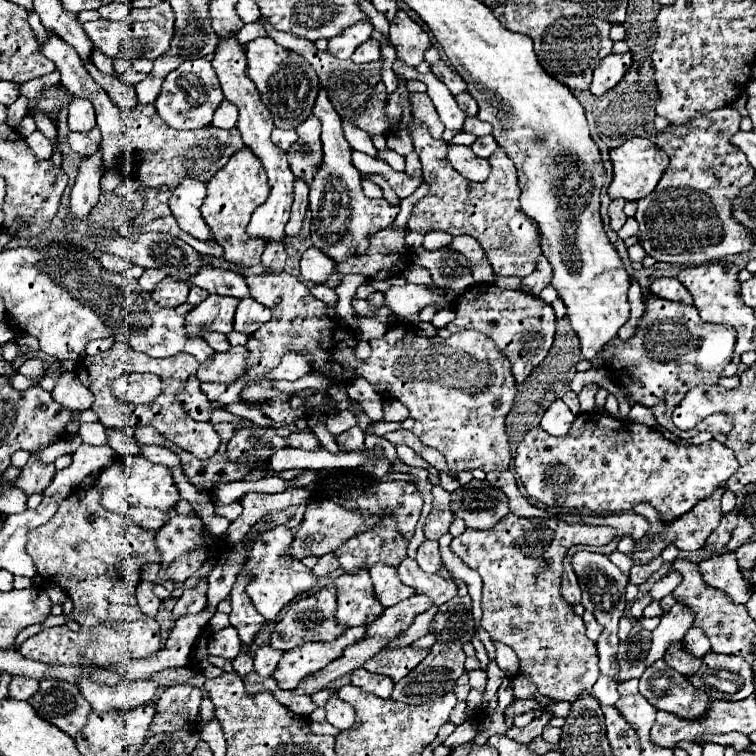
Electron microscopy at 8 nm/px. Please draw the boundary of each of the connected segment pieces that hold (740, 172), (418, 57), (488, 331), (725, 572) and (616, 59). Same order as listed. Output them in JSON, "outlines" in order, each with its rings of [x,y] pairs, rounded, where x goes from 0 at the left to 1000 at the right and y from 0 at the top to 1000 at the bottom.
{"outlines":[[[[962,140],[930,153],[919,153],[903,167],[888,164],[880,172],[869,175],[869,193],[882,201],[888,214],[882,220],[882,228],[874,233],[866,254],[843,267],[843,283],[840,283],[840,291],[845,294],[843,315],[856,339],[864,339],[869,347],[896,347],[919,352],[993,331],[996,325],[993,310],[967,286],[967,267],[978,259],[980,249],[996,238],[999,230],[983,201],[978,201],[978,196],[964,190],[964,183],[972,175],[978,175],[978,159],[980,159],[978,148]]],[[[528,13],[522,32],[515,34],[515,53],[525,66],[525,77],[541,87],[552,87],[560,79],[560,69],[570,61],[567,48],[536,19],[536,13]]],[[[657,376],[626,378],[604,394],[602,410],[604,421],[589,434],[594,439],[631,437],[647,444],[676,476],[679,497],[684,505],[692,505],[705,492],[705,487],[724,471],[734,447],[734,413],[729,402],[689,384],[665,384]]],[[[970,730],[938,738],[938,741],[927,743],[925,751],[927,751],[930,767],[938,775],[962,783],[962,788],[967,788],[975,799],[985,799],[993,791],[996,778],[993,778],[991,767],[985,767],[980,762],[980,757],[975,751],[975,738]]],[[[832,69],[803,74],[803,79],[798,79],[792,85],[792,90],[787,90],[779,122],[784,127],[798,127],[803,119],[808,119],[827,101],[832,87],[835,87],[835,71]]]]}

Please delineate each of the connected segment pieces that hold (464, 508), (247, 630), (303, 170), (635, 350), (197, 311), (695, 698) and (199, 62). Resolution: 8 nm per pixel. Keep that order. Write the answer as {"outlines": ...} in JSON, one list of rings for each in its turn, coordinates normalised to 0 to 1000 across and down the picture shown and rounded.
{"outlines":[[[[610,643],[599,651],[597,675],[602,683],[612,685],[620,698],[628,701],[647,701],[652,698],[665,683],[673,680],[671,656],[655,646],[620,646]]],[[[319,757],[313,762],[313,770],[306,778],[306,786],[303,786],[303,794],[306,794],[306,802],[308,802],[308,810],[303,812],[306,815],[306,828],[313,831],[316,844],[321,849],[321,854],[327,854],[327,857],[335,852],[337,839],[351,825],[348,815],[337,807],[337,802],[332,799],[332,791],[324,783],[327,770],[332,770],[329,765],[332,765],[329,759]]],[[[409,153],[406,161],[401,161],[396,169],[390,169],[396,183],[382,198],[382,217],[385,228],[393,235],[401,235],[406,243],[411,243],[414,230],[419,228],[427,201],[425,201],[425,161],[417,153]]],[[[858,384],[851,392],[853,399],[853,415],[845,423],[843,442],[824,452],[813,447],[795,468],[792,474],[798,476],[800,487],[811,497],[811,503],[832,516],[832,526],[843,534],[851,534],[864,542],[869,558],[888,569],[898,579],[914,579],[922,571],[954,571],[964,574],[970,566],[968,553],[960,548],[946,546],[938,549],[925,563],[903,571],[898,569],[888,548],[893,537],[903,529],[903,524],[927,508],[948,508],[954,489],[967,479],[970,474],[970,460],[972,460],[972,447],[975,439],[956,431],[956,429],[938,429],[927,423],[925,413],[917,405],[885,399],[877,394],[866,394]]],[[[274,392],[247,415],[247,439],[263,444],[269,434],[303,442],[308,437],[308,415],[316,397],[300,392]]],[[[869,873],[845,897],[845,915],[869,939],[888,942],[903,952],[925,952],[935,944],[940,923],[919,910],[906,894],[898,894],[877,873]]],[[[261,77],[242,82],[231,95],[226,95],[218,103],[213,124],[205,132],[205,140],[213,159],[226,169],[255,172],[279,164],[282,148],[287,146],[292,132],[295,132],[295,122],[290,116],[290,106],[284,101],[284,93],[279,90],[279,82],[271,77]]]]}

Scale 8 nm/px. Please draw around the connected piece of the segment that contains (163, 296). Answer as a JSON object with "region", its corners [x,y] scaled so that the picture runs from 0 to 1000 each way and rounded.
{"region":[[[226,368],[213,370],[205,384],[200,386],[202,397],[208,402],[213,402],[216,407],[234,407],[237,402],[242,402],[247,397],[250,389],[250,376],[247,373],[231,373]]]}

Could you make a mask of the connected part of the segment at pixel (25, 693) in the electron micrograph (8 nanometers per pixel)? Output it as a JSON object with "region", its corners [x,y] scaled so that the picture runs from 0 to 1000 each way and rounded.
{"region":[[[17,894],[15,905],[12,905],[12,923],[17,926],[38,926],[52,910],[52,899],[41,899],[41,897],[30,897],[30,894]]]}

